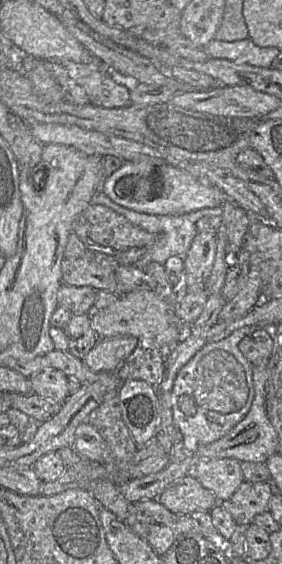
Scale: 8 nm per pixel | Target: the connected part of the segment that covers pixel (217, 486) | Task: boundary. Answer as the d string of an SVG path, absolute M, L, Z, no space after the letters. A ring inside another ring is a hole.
M233 458L200 459L190 474L222 502L230 498L244 482L240 463Z

